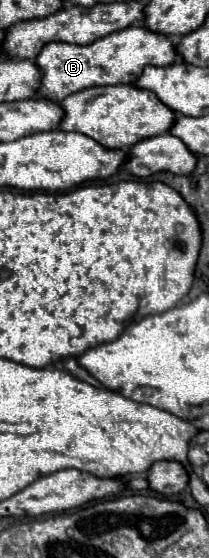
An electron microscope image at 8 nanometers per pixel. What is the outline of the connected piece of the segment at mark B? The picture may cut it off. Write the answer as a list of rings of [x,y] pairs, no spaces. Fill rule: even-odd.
[[[132,25],[90,45],[70,45],[70,43],[48,43],[40,51],[36,65],[42,71],[40,95],[56,103],[64,101],[68,95],[94,85],[118,85],[134,83],[146,65],[172,65],[176,61],[176,45],[164,33],[148,31],[144,25]]]

